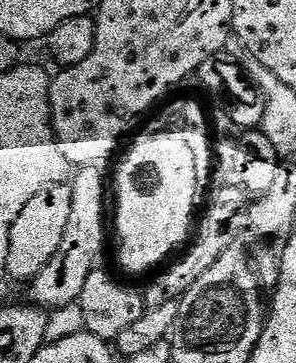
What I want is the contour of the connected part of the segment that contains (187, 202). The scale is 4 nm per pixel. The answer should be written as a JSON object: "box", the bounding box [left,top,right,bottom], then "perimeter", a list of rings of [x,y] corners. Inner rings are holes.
{"box":[117,129,199,274],"perimeter":[[[180,129],[145,134],[126,152],[125,159],[117,170],[117,238],[121,241],[121,251],[118,252],[117,258],[127,273],[141,274],[152,266],[160,267],[160,262],[176,246],[186,245],[195,222],[193,205],[196,204],[197,197],[199,191],[195,180],[195,160]]]}

